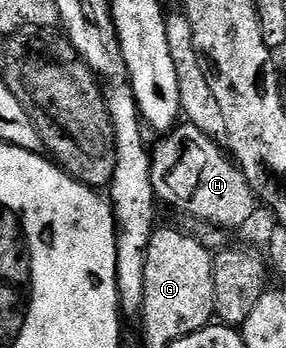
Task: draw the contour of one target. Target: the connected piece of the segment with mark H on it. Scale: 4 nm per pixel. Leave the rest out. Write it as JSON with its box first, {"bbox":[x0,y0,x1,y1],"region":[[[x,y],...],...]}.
{"bbox":[151,122,257,230],"region":[[[183,122],[172,128],[160,140],[163,141],[156,148],[154,145],[151,152],[151,177],[153,178],[155,195],[162,203],[164,200],[165,203],[180,208],[185,215],[196,216],[197,219],[203,220],[199,222],[204,225],[224,230],[239,228],[254,218],[255,204],[257,205],[254,190],[249,186],[239,165],[212,137],[201,134],[201,130],[197,130],[197,126]]]}

